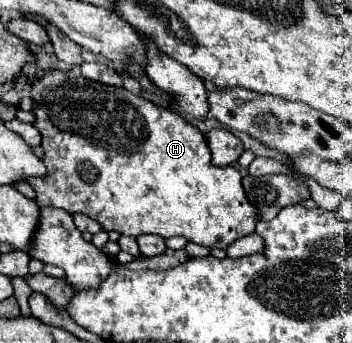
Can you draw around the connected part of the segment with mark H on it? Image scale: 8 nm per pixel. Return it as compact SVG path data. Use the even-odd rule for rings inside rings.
M47 70L43 72L41 78L37 78L33 84L31 84L31 90L29 90L31 98L33 98L33 116L35 116L35 122L33 126L41 132L43 136L43 158L41 162L47 166L47 178L27 178L29 186L35 190L37 194L37 204L41 208L45 206L51 206L51 208L63 208L65 212L69 214L85 214L93 220L97 220L103 230L115 230L123 236L139 236L139 234L154 234L157 236L163 236L163 238L171 238L171 236L183 236L187 240L193 240L197 244L203 244L203 246L209 246L209 248L227 248L231 242L235 242L237 238L241 236L247 236L251 232L255 232L255 224L257 224L257 210L255 206L249 204L247 196L245 196L245 190L241 186L241 174L233 168L233 166L227 166L227 168L219 168L219 166L213 166L211 164L211 152L209 152L209 146L207 146L207 140L205 140L205 134L201 134L193 124L185 121L185 118L181 118L177 112L173 110L167 110L165 104L161 104L161 108L157 104L153 104L151 100L145 100L143 96L137 96L137 94L131 94L129 90L125 88L115 88L115 86L107 86L107 84L99 84L99 82L91 82L89 78L83 78L83 76L73 76L69 72L63 72L63 70Z

